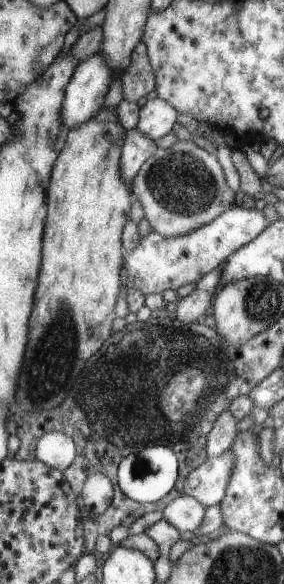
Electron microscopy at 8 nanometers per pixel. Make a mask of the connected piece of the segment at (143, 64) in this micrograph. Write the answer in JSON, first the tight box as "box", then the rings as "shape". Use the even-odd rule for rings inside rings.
{"box":[121,42,155,102],"shape":[[[140,42],[131,53],[127,69],[121,73],[123,99],[137,102],[155,88],[154,70],[151,68],[146,46]]]}

